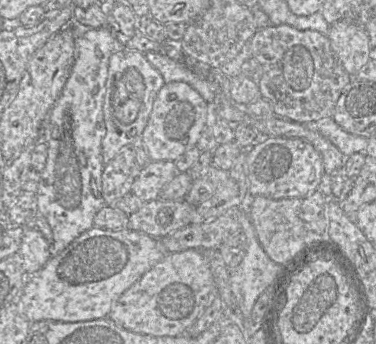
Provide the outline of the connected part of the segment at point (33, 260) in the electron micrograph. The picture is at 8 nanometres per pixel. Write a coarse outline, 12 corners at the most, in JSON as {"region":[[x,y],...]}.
{"region":[[25,226],[21,245],[23,269],[37,273],[52,257],[49,244]]}

